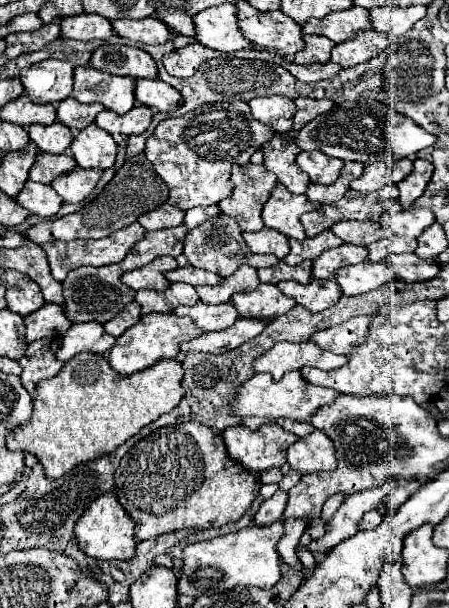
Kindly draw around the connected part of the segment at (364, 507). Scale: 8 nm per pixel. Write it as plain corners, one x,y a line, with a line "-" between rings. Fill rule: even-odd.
389,478
387,484
379,486
379,488
371,488
371,490
363,490
359,494
349,496
341,508
337,510
337,514
327,522
327,532
323,538
313,540
311,546
307,546
313,554
325,554
327,550
331,550
335,544
351,538
357,532
357,522
361,520
361,516
373,508
377,508
377,502
387,496
391,490
395,488
395,480

